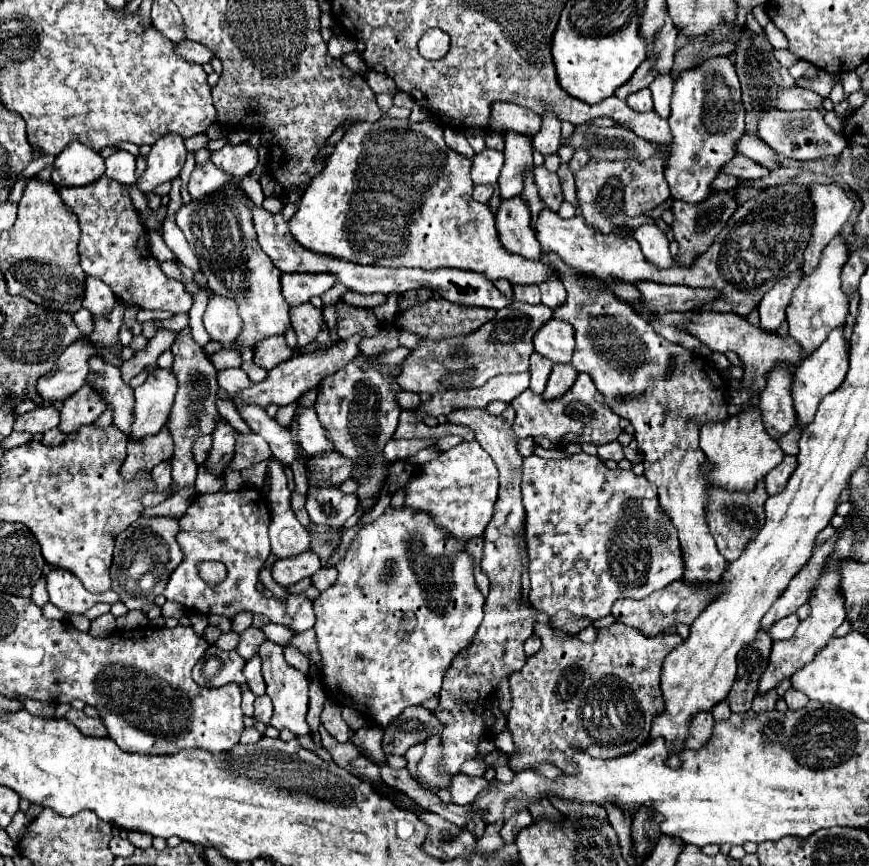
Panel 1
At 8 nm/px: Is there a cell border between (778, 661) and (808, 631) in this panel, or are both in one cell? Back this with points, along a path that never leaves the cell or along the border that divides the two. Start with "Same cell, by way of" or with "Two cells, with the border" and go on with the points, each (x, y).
Same cell, by way of (795, 650)

